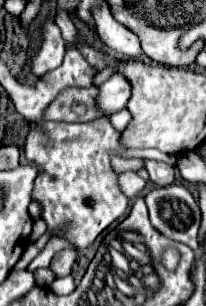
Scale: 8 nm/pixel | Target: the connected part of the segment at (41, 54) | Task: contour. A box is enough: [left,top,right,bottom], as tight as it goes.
[33,22,66,78]

